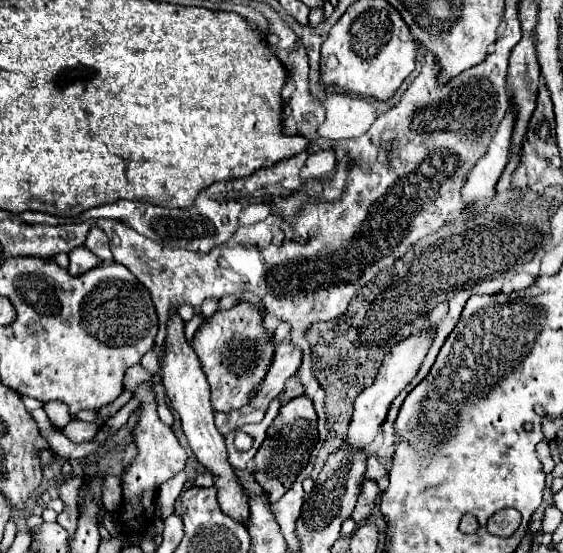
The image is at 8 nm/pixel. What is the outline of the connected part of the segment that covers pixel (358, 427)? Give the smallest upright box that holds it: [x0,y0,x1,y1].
[347,328,435,448]

